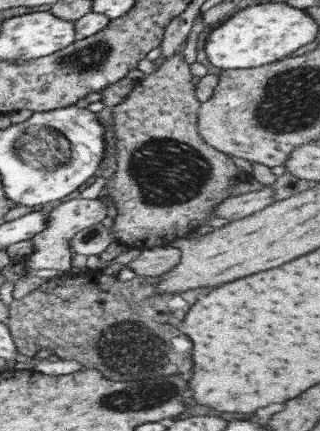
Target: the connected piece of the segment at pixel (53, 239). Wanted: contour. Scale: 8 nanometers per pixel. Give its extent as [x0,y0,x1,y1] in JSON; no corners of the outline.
[23,196,113,270]

